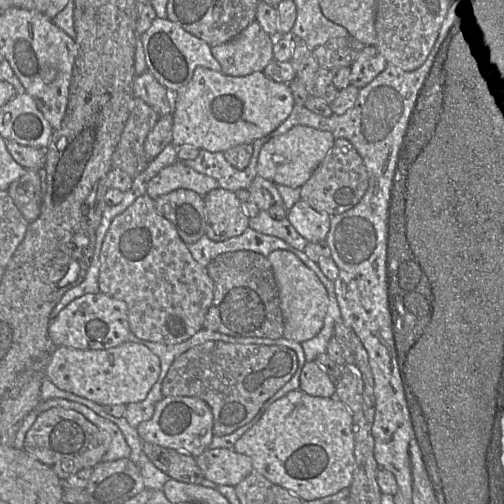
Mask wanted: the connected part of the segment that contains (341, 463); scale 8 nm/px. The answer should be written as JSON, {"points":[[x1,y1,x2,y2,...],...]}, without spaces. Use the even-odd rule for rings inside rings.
{"points":[[292,390,268,407,259,421,235,442,234,450,251,458,254,472,301,500,323,498,349,488,351,484,355,467,353,416,336,397,319,397,302,390]]}

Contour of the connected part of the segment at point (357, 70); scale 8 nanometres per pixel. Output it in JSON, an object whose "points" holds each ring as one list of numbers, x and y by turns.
{"points":[[365,46,351,65,351,85,359,89,366,86,386,68,387,64,375,46]]}

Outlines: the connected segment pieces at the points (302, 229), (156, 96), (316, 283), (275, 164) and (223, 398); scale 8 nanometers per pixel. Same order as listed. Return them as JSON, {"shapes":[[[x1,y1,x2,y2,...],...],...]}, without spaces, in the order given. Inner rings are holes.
{"shapes":[[[299,200,287,210,287,219,308,242,325,241,331,217,325,212,316,211,303,200]],[[147,70,136,76,134,80,134,95,150,105,159,116,173,115,173,99,167,88]],[[275,250,267,256,278,285,280,308,284,317,283,337,303,341,313,338,322,328,328,307,328,295,316,274,293,253]],[[305,125,294,126,262,146,257,162,257,174,276,185,301,188,331,150,334,142,335,137,331,132]],[[207,341,173,361,162,382,162,394,202,399,213,414,214,436,225,436,249,423,263,404,292,378,297,365,295,351,286,346]]]}

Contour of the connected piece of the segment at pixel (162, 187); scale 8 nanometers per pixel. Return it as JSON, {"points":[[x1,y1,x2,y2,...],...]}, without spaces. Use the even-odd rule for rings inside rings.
{"points":[[177,160,154,176,148,183,147,195,156,199,157,197,169,193,179,188,190,189,197,192,202,197,211,190,220,187,219,182,205,174]]}

